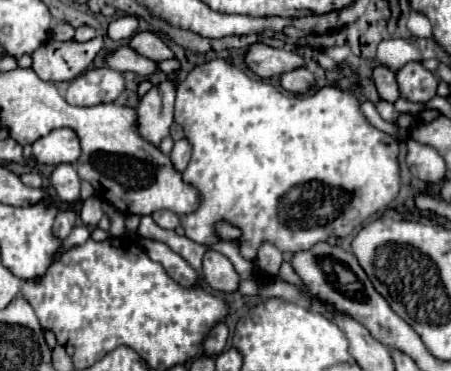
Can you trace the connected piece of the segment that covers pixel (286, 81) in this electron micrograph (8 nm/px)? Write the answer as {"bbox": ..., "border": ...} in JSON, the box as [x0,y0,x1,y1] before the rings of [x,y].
{"bbox":[281,67,315,95],"border":[[[299,67],[299,69],[293,69],[293,71],[281,75],[281,87],[289,93],[295,93],[295,95],[307,93],[309,89],[315,87],[315,77],[309,69]]]}

